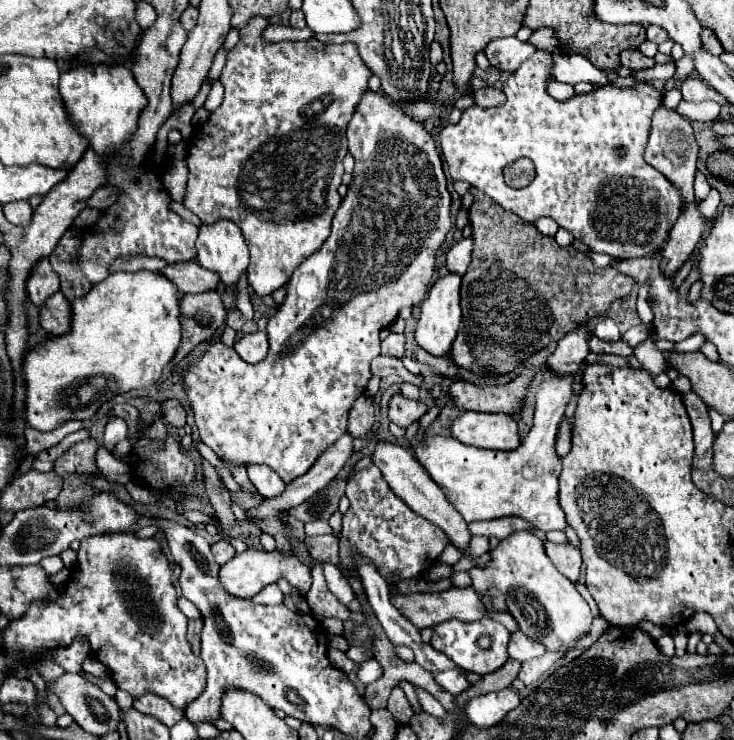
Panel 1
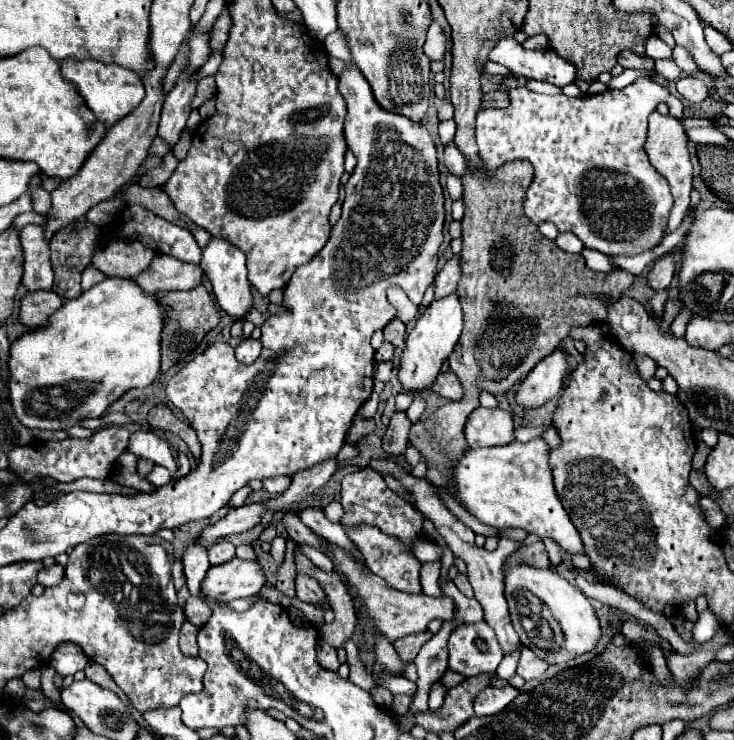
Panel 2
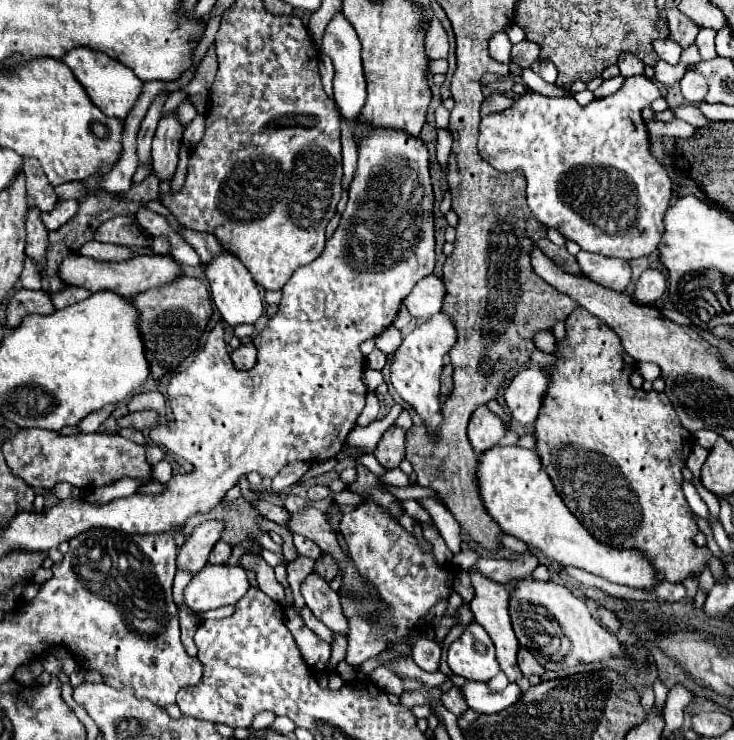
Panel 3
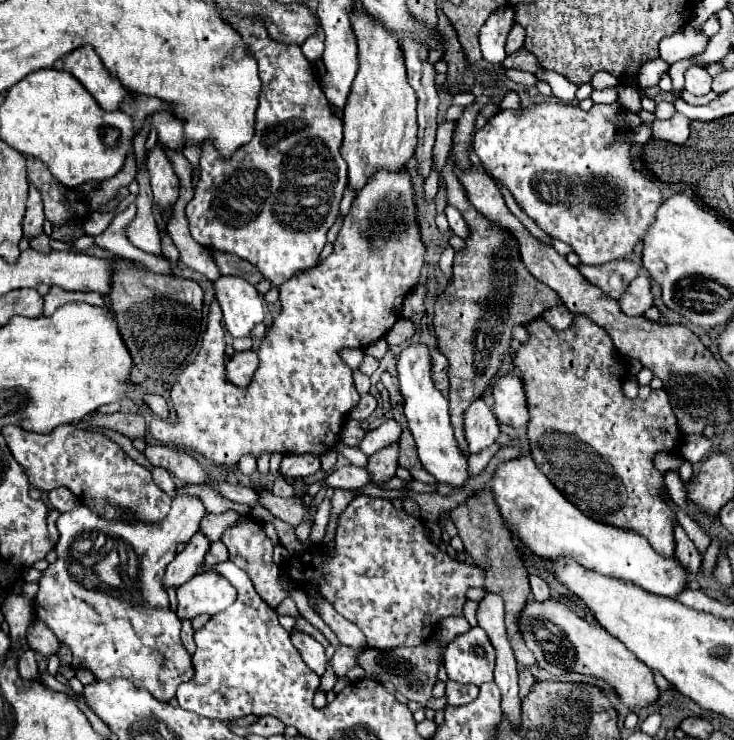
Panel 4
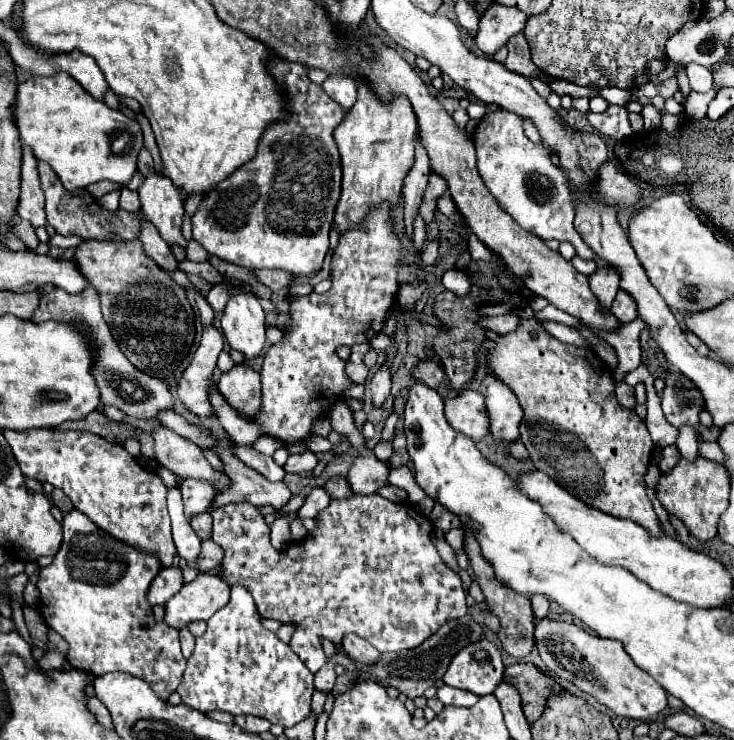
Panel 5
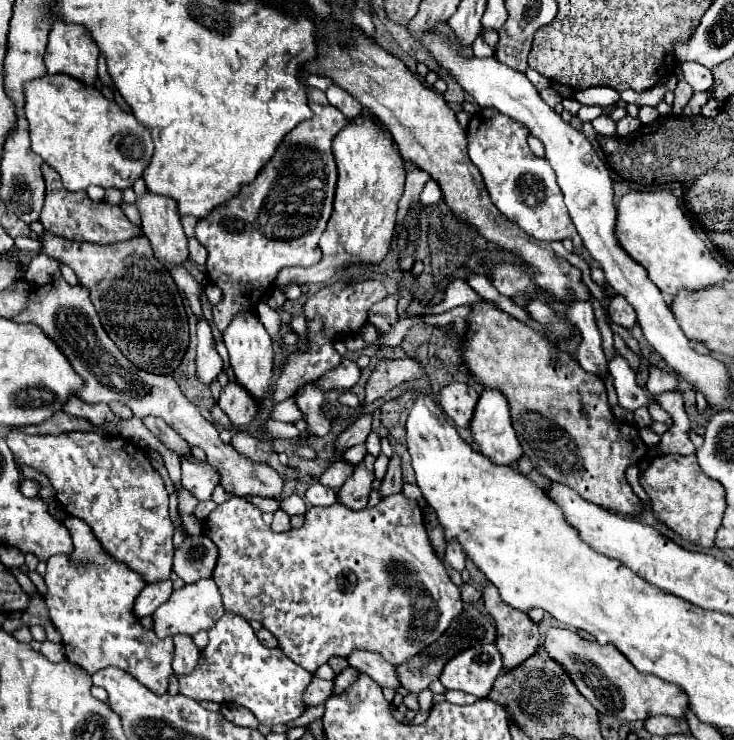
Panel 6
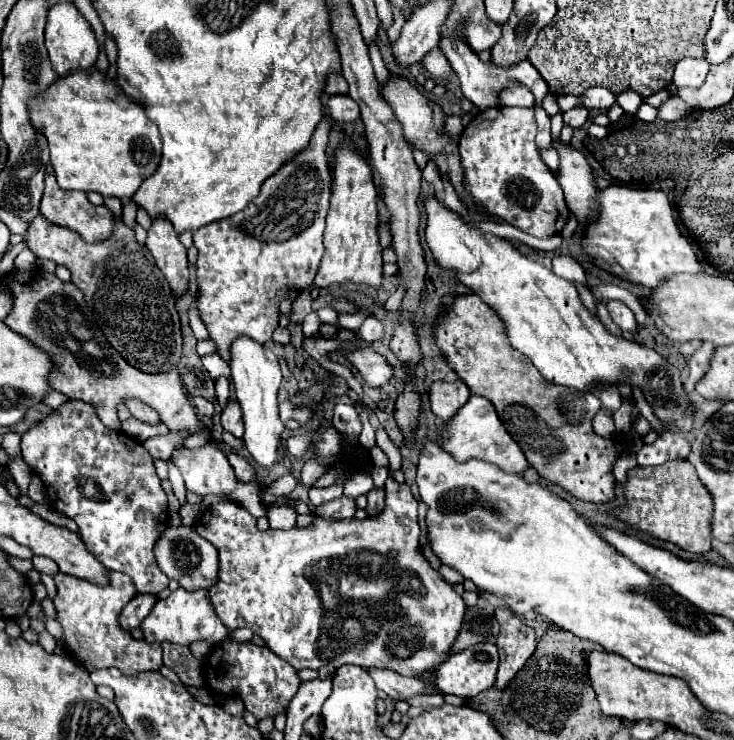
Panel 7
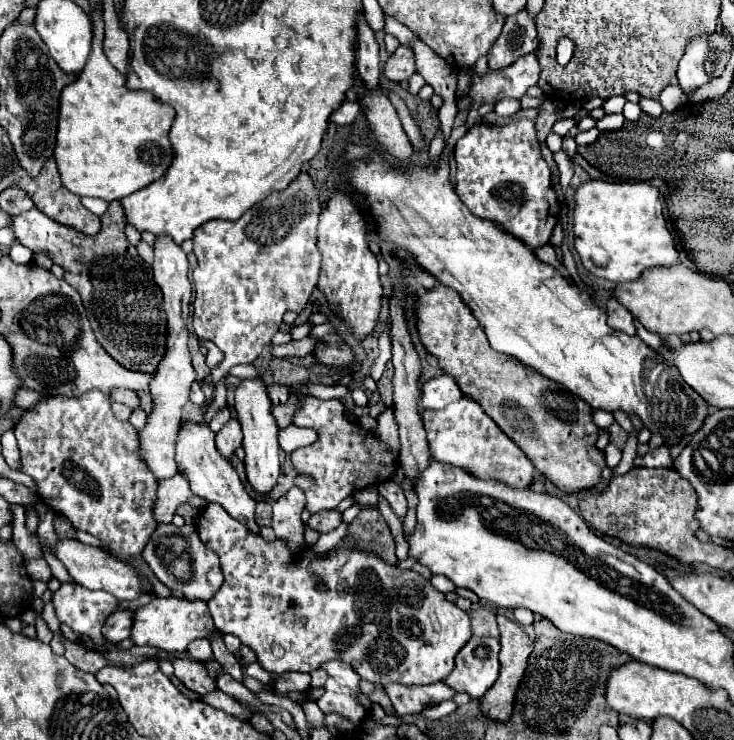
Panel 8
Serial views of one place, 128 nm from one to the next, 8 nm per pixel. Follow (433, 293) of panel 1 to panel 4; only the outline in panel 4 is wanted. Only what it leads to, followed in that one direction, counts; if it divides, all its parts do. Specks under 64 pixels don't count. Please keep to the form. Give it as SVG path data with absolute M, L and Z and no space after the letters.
M414 342L404 348L396 360L396 378L400 392L404 396L404 414L412 436L416 438L416 448L424 468L438 480L452 486L462 486L468 478L468 458L460 452L448 414L448 400L438 392L432 380L432 356L424 342Z

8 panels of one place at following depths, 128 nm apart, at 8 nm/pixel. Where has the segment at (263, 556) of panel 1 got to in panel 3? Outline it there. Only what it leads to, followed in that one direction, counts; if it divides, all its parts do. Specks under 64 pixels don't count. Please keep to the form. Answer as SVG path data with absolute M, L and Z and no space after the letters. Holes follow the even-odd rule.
M204 566L184 590L184 602L194 612L206 612L226 604L236 604L250 588L242 566ZM310 574L302 582L300 592L306 600L306 606L320 622L324 622L336 634L348 634L348 622L340 606L340 596L326 584L322 576Z

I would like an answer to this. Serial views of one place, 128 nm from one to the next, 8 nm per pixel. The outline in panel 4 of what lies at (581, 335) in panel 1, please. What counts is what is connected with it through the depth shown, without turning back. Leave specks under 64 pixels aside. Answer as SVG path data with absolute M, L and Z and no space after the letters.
M518 372L502 376L496 380L492 388L494 396L494 414L500 422L510 424L514 428L526 426L530 420L524 382Z

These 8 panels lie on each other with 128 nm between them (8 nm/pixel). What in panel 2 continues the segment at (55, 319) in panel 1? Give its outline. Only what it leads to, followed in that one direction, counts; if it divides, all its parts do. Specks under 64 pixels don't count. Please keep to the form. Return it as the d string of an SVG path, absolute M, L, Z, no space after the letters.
M52 290L32 292L22 298L20 320L30 328L40 328L62 306L62 302L64 300L60 300L60 296L56 296L56 292Z

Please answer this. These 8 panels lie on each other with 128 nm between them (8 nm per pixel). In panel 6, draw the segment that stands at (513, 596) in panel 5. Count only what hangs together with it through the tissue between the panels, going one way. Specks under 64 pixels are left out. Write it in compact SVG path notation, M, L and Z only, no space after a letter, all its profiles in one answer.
M492 582L484 584L482 598L488 614L496 622L496 630L498 630L496 646L502 654L504 668L510 670L536 652L536 646L540 642L538 626L528 618L526 612L520 612L504 604Z

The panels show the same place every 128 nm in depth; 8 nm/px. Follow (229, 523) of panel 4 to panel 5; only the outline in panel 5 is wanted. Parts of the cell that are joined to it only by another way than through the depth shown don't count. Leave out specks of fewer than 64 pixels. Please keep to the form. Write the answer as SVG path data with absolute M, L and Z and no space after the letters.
M208 512L198 514L198 516L192 520L192 528L194 528L194 532L198 534L200 540L212 538L212 516L210 516Z

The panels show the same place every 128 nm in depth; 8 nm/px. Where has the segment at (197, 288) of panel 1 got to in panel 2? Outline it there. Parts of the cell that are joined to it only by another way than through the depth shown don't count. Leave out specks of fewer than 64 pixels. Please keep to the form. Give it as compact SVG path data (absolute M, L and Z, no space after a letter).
M156 254L150 268L138 274L134 280L140 284L142 290L158 294L172 290L192 290L202 284L202 276L204 272L200 264L188 264L172 256Z

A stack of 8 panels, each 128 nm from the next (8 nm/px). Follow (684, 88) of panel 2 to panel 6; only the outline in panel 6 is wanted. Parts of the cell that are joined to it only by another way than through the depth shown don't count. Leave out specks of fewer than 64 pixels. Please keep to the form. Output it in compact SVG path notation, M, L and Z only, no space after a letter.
M682 62L680 70L694 90L708 90L712 86L712 72L708 68L696 62Z

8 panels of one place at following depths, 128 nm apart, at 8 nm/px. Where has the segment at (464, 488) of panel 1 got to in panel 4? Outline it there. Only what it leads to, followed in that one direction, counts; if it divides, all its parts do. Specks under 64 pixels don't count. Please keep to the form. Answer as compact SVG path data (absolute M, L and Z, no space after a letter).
M530 454L500 462L494 470L490 486L504 524L538 556L568 556L590 572L600 572L602 576L632 582L658 596L676 596L684 590L688 574L676 560L656 554L648 540L636 532L626 532L622 528L612 528L586 518L538 470Z

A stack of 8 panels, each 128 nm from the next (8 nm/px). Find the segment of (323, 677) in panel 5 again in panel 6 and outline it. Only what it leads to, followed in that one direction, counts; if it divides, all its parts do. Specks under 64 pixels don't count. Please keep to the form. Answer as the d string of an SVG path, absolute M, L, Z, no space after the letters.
M314 676L306 694L304 694L304 704L306 706L316 706L316 704L322 704L328 696L332 694L332 684Z

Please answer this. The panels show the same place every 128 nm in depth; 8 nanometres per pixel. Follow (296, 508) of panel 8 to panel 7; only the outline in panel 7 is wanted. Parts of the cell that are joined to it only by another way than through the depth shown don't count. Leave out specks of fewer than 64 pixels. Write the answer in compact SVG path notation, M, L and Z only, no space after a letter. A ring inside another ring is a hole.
M310 458L310 460L306 460L306 464L304 464L304 468L302 468L302 478L300 478L300 482L310 488L324 472L328 472L328 468L330 468L330 464L320 462L318 458ZM276 506L276 508L270 508L268 520L270 520L270 528L290 530L296 526L296 512L290 506Z

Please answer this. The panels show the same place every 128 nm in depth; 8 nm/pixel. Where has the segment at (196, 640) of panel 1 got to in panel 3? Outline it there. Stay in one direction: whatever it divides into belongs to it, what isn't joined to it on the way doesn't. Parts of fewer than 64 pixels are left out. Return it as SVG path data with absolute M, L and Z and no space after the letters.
M184 608L180 610L178 616L180 616L180 630L182 630L182 644L184 644L184 648L186 648L186 652L188 652L190 656L196 656L198 650L196 650L196 644L194 644L192 638L194 638L194 632L196 632L200 620L198 620L196 614L186 612Z

